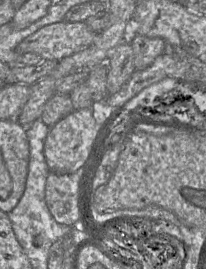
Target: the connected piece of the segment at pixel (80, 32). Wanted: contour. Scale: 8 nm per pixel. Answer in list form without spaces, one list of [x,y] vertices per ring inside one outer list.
[[[60,21],[47,25],[25,38],[17,45],[16,52],[19,55],[23,55],[25,53],[35,53],[43,60],[59,61],[62,58],[69,57],[90,46],[96,36],[97,33],[93,32],[85,22]]]

